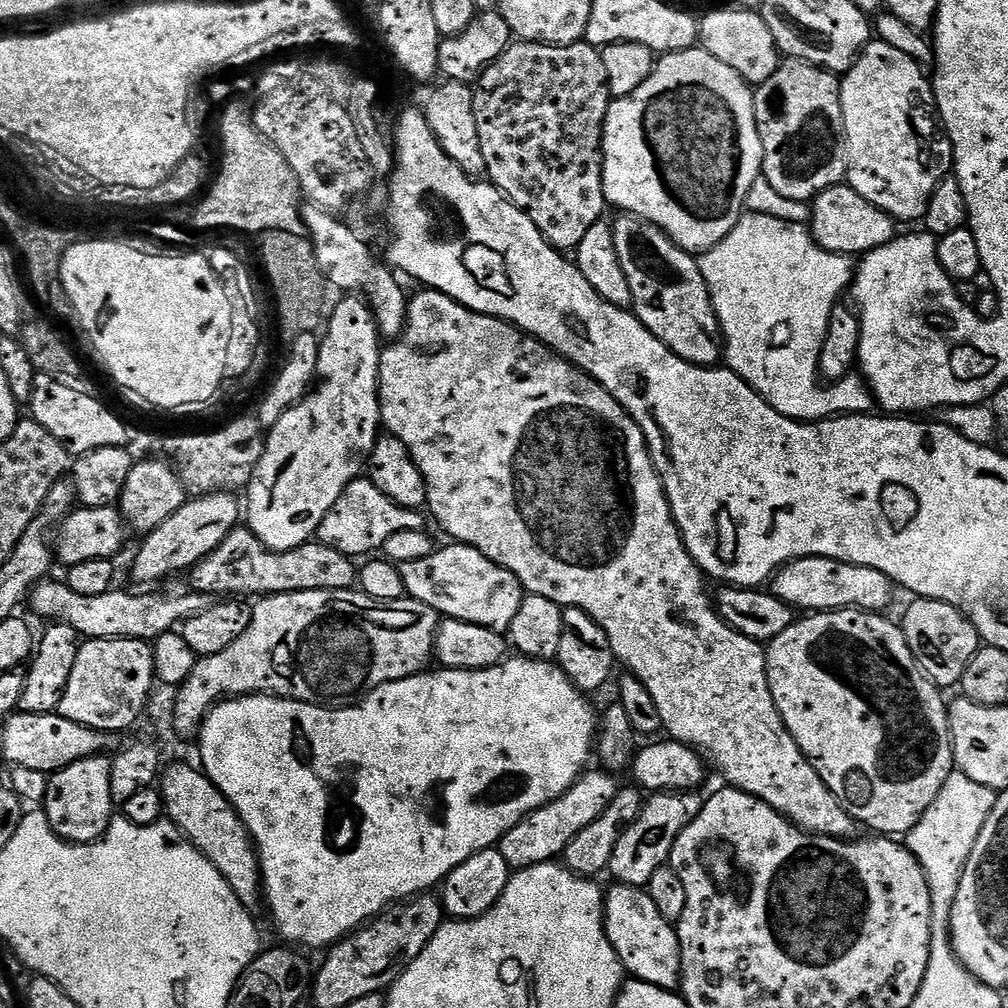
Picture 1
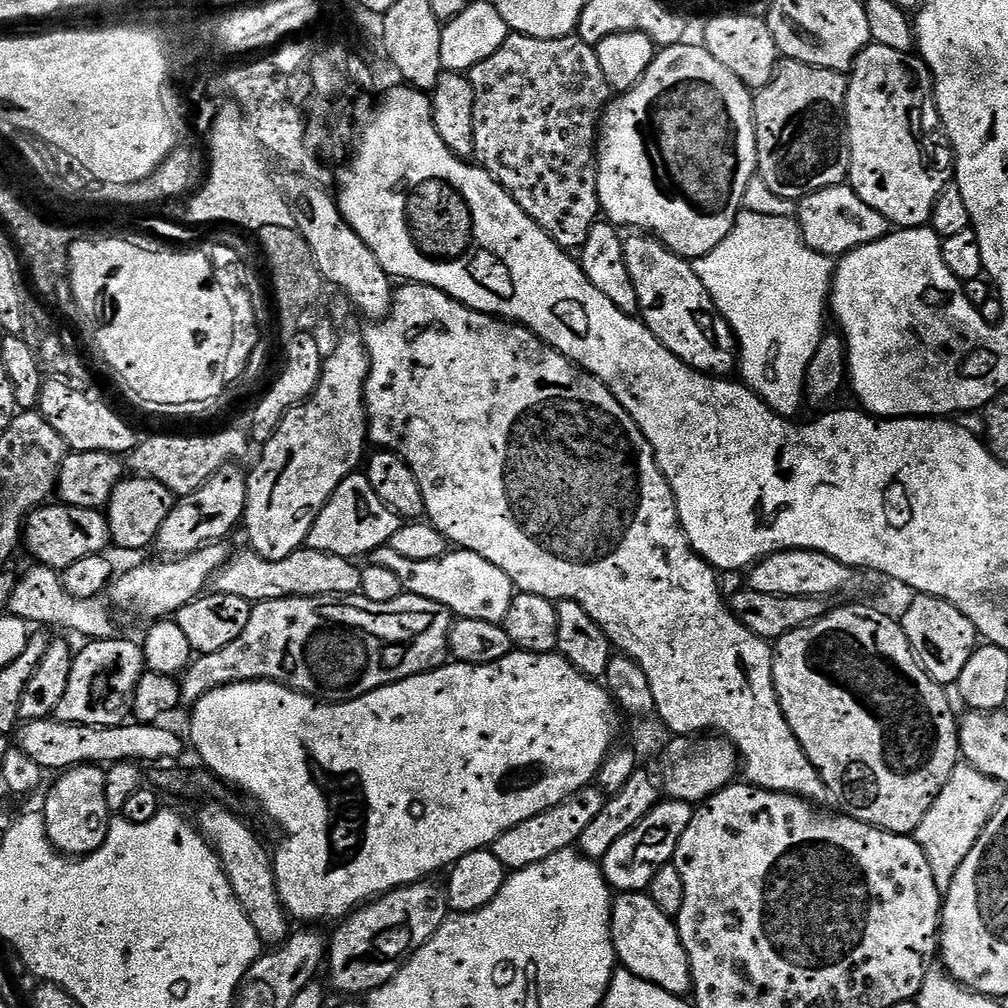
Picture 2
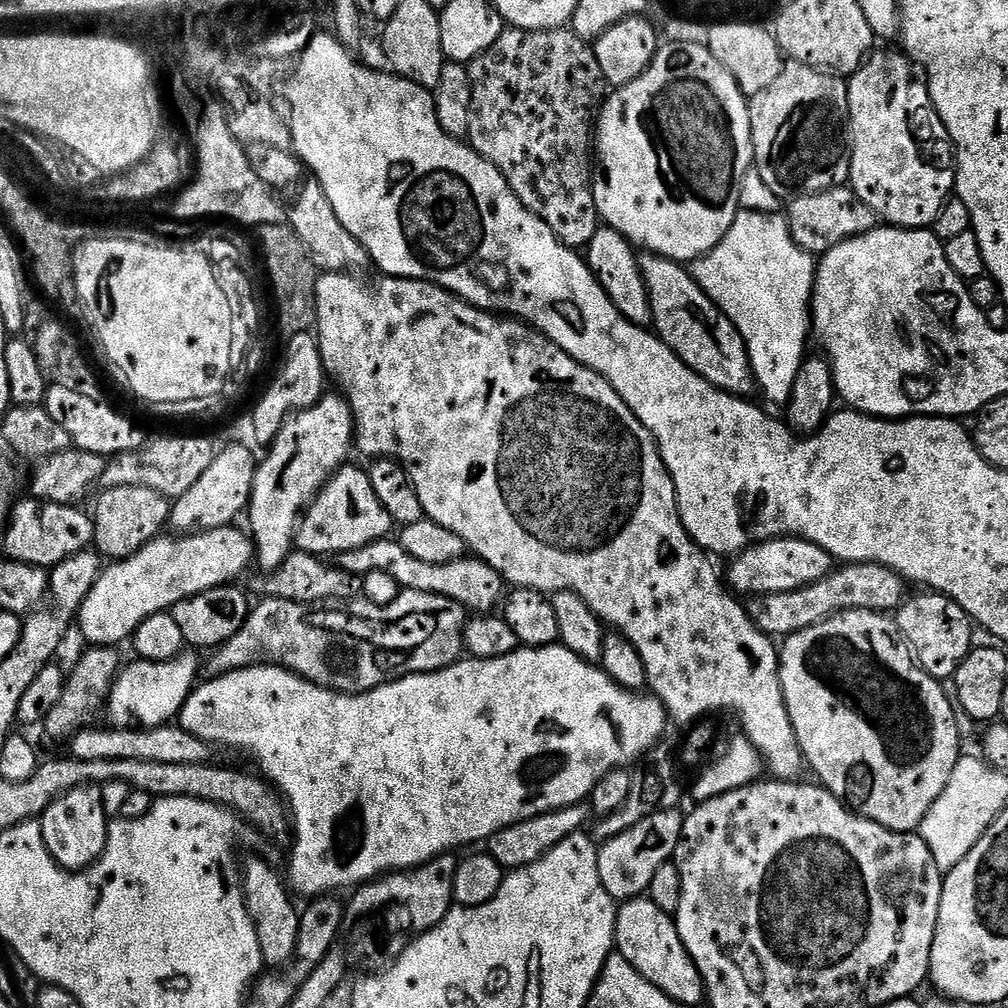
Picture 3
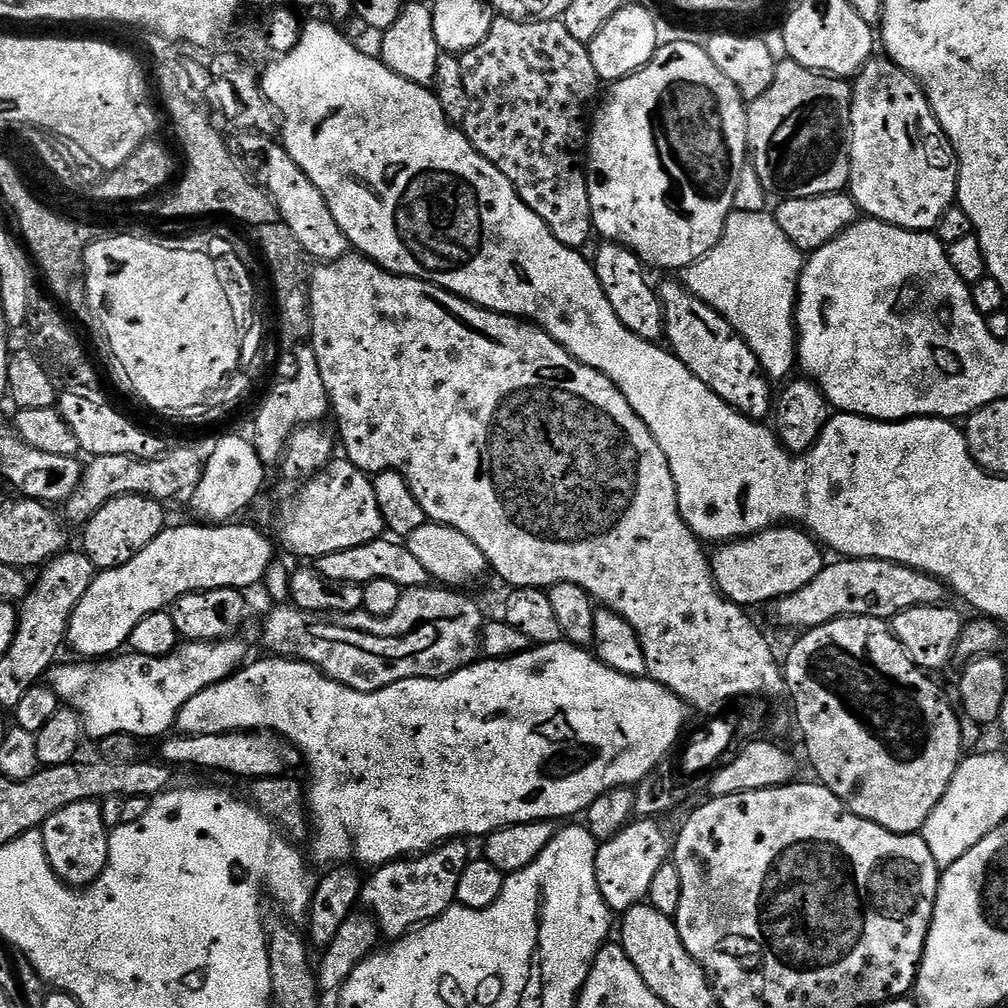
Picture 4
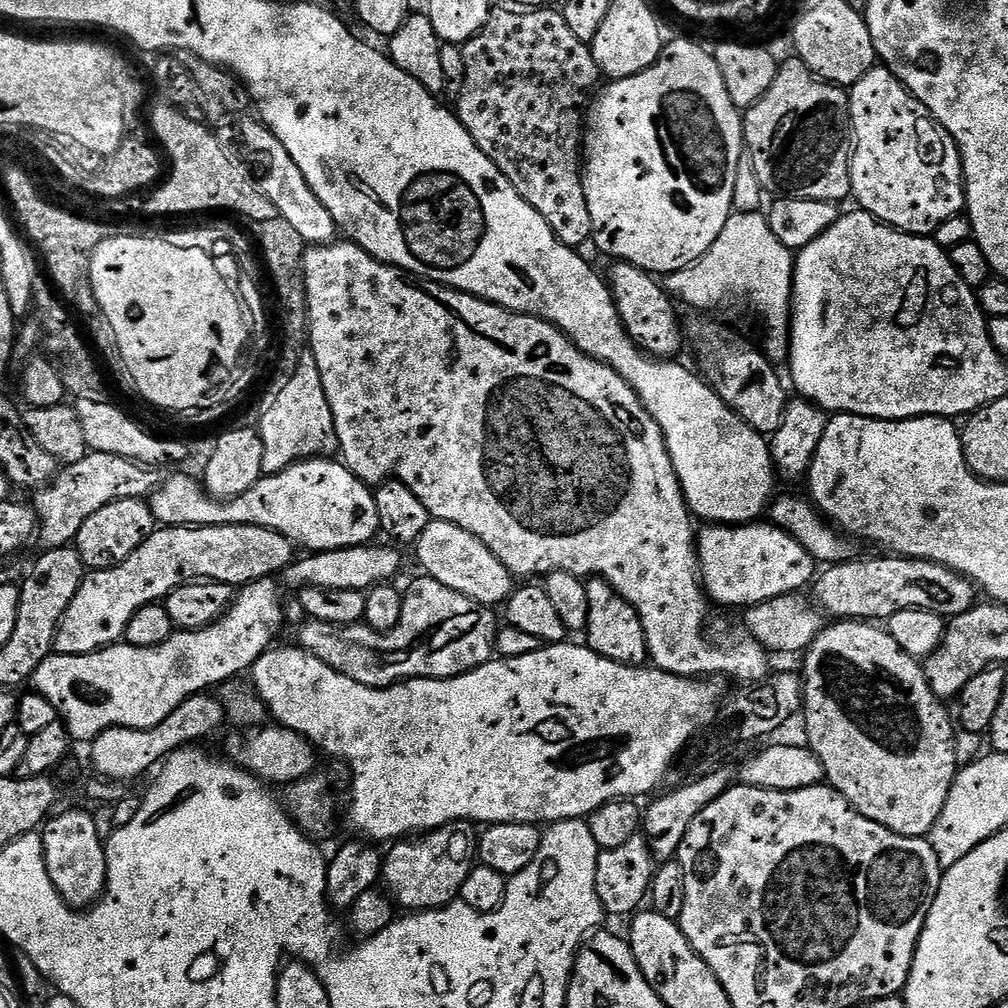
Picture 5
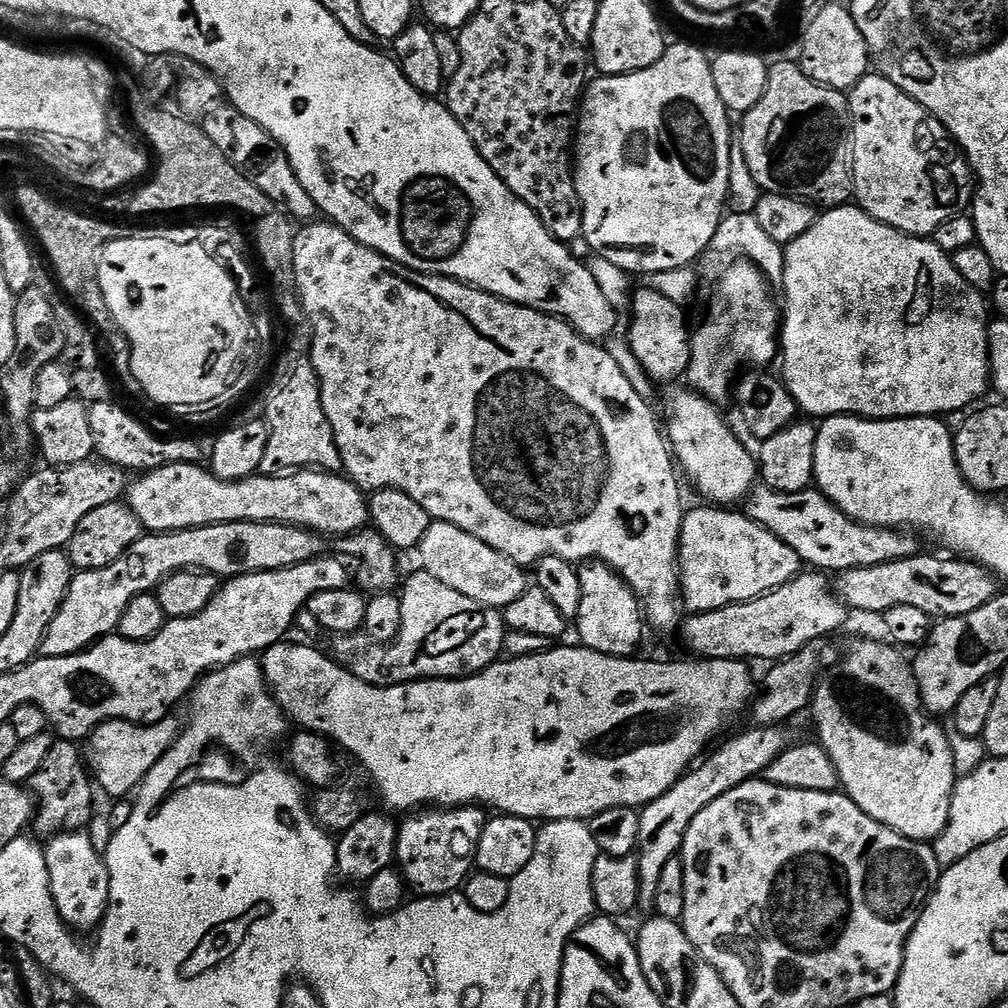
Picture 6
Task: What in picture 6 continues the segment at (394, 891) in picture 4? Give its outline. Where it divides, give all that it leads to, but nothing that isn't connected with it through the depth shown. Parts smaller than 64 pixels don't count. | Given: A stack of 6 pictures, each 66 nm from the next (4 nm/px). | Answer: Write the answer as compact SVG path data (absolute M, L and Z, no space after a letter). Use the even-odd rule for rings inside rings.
M480 806L459 808L433 807L403 817L396 834L398 871L404 883L417 897L450 896L459 893L465 880L472 875L476 863L478 842L490 819Z

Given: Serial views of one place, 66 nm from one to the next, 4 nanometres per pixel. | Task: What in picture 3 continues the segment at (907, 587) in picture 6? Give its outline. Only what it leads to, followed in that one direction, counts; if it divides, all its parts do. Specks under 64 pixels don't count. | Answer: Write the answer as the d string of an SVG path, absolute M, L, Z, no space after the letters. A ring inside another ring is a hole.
M845 563L818 582L807 584L793 592L775 592L751 597L746 607L749 618L756 623L758 630L773 638L787 638L810 626L818 626L818 622L828 620L834 614L846 610L895 613L906 599L904 587L906 587L904 577L886 566Z

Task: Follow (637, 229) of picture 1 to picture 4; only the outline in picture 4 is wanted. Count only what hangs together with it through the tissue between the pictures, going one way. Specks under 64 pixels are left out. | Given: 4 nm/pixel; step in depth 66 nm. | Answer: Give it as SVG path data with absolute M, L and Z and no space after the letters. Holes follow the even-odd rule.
M679 279L666 281L664 285L659 285L658 291L660 304L664 308L664 335L667 347L688 367L690 374L706 382L714 390L714 394L722 398L722 402L737 408L742 415L750 417L751 420L764 422L774 408L774 384L764 375L763 367L758 362L754 350L750 350L748 341L741 338L730 322L726 322L722 313L710 307L708 301L692 295Z

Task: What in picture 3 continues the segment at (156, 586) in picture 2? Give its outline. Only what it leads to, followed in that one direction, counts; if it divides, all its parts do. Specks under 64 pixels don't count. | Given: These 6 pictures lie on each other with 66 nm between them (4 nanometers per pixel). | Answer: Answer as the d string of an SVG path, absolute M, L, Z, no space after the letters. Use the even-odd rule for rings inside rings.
M236 526L215 528L209 532L193 532L191 534L161 534L151 540L142 550L138 550L128 560L109 563L100 573L98 582L94 582L94 590L86 594L86 602L82 602L78 613L78 628L92 646L120 646L127 641L138 625L146 622L159 612L166 612L178 602L198 595L211 588L222 588L231 585L248 567L254 564L254 545L247 531L239 532Z

